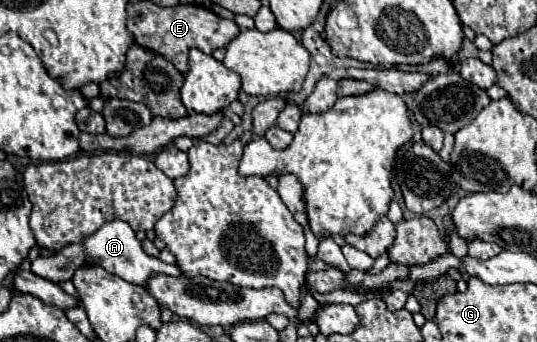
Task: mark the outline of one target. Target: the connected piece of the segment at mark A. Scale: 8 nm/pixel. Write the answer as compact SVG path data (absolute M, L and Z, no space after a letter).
M124 221L104 223L96 233L84 237L80 243L66 245L64 249L56 251L56 253L40 255L38 259L32 261L32 271L38 277L46 277L48 281L62 283L62 281L70 281L74 277L76 269L92 267L92 263L104 267L108 273L114 273L114 275L118 275L124 281L134 283L134 285L146 285L148 279L158 275L158 273L166 273L166 275L174 275L174 277L180 275L180 269L176 265L168 265L168 263L144 253L144 249L142 249L140 241L136 239L132 227L128 223L124 223Z

